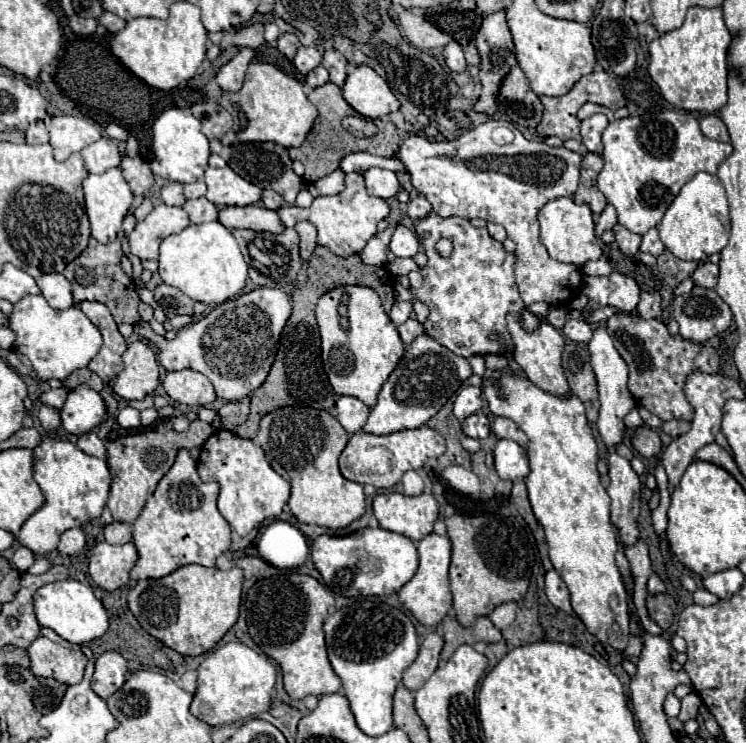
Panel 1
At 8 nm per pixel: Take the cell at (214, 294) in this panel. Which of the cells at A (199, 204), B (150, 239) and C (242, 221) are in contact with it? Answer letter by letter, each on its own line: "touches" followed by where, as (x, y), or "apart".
A: touches (204, 222)
B: touches (168, 236)
C: touches (224, 226)

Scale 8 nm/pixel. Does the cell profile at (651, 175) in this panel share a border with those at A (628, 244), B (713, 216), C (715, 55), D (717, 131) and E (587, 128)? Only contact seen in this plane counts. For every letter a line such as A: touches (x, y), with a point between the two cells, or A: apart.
A: touches (629, 229)
B: touches (679, 191)
C: touches (684, 110)
D: touches (708, 136)
E: touches (601, 138)

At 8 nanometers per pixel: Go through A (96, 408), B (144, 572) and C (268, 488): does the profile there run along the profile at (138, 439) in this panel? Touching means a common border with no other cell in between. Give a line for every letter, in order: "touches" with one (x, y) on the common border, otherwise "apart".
A: apart
B: touches (159, 481)
C: touches (207, 439)

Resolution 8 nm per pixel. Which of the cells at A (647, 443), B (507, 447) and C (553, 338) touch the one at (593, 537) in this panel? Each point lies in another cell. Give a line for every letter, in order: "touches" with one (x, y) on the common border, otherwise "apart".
A: apart
B: touches (528, 464)
C: touches (544, 390)

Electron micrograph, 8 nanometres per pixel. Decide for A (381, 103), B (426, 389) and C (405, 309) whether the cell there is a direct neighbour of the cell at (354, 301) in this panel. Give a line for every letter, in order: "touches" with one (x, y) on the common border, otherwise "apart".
A: apart
B: touches (387, 377)
C: touches (391, 320)

